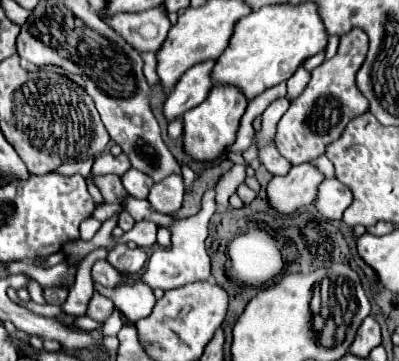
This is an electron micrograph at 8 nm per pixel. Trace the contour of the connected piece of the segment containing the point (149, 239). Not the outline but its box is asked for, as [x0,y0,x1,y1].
[113,221,157,247]

